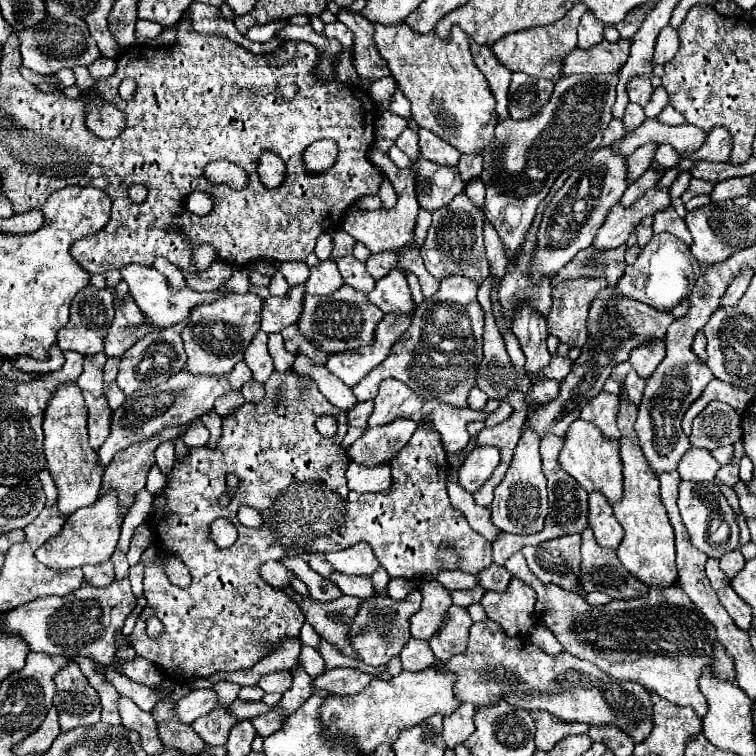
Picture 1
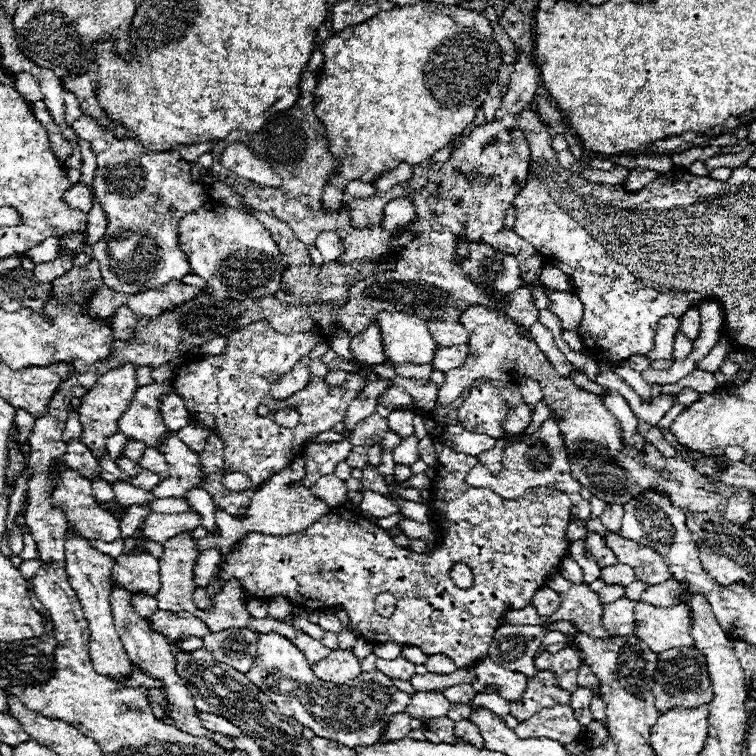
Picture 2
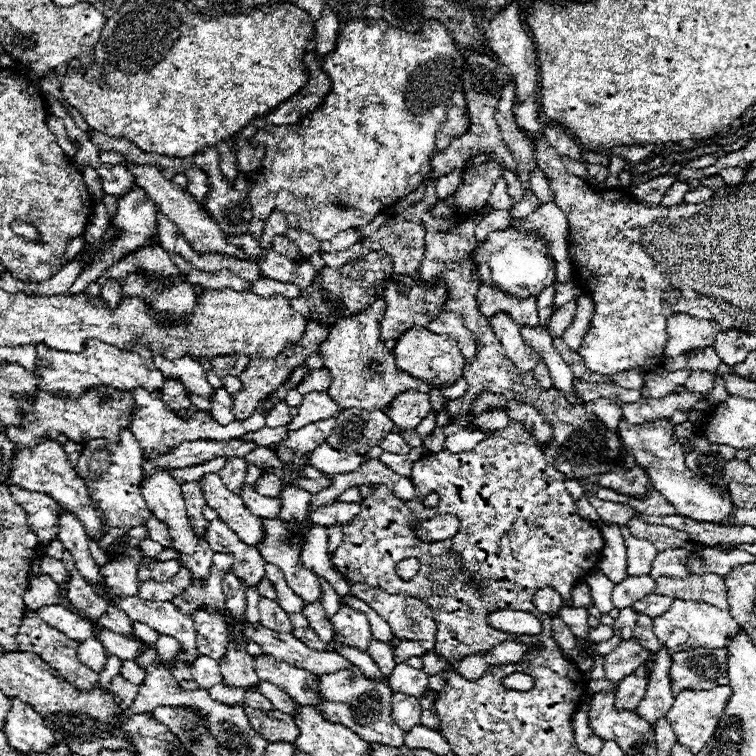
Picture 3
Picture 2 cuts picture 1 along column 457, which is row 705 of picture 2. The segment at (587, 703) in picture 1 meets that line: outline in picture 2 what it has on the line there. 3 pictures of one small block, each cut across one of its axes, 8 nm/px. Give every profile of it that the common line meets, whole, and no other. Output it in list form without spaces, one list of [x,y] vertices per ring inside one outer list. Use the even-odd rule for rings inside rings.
[[[694,646],[692,648],[672,648],[668,652],[662,652],[654,680],[656,680],[656,684],[654,684],[656,708],[660,712],[666,712],[674,706],[696,708],[700,704],[708,704],[714,698],[704,654]]]

